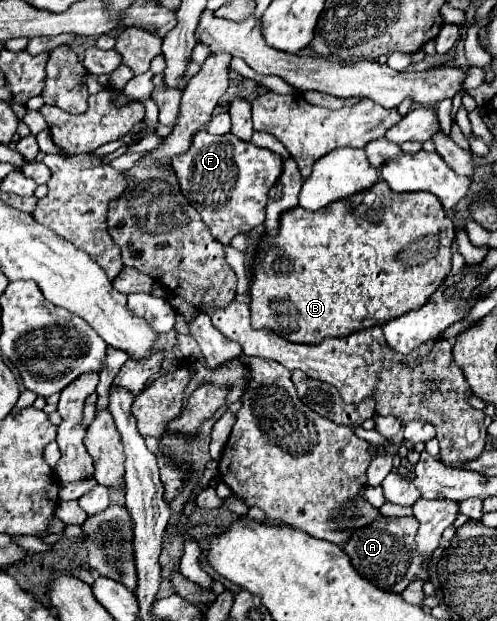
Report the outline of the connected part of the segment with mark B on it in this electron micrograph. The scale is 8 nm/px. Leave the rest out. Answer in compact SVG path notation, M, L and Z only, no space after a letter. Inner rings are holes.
M385 181L375 183L371 189L359 191L347 199L333 201L325 209L319 209L319 211L307 211L303 207L289 209L279 219L279 231L273 237L273 245L263 243L255 255L251 287L249 287L251 323L255 329L271 329L273 333L277 333L283 339L293 341L293 343L321 343L327 337L347 337L355 331L363 331L363 329L373 327L373 325L381 325L389 319L395 319L397 315L403 315L407 311L417 309L421 303L425 303L433 295L433 291L437 291L437 287L443 283L443 279L451 271L451 243L453 243L453 239L455 239L453 221L449 219L447 211L441 207L439 199L433 193L427 193L427 191L395 193L389 189L389 185Z

